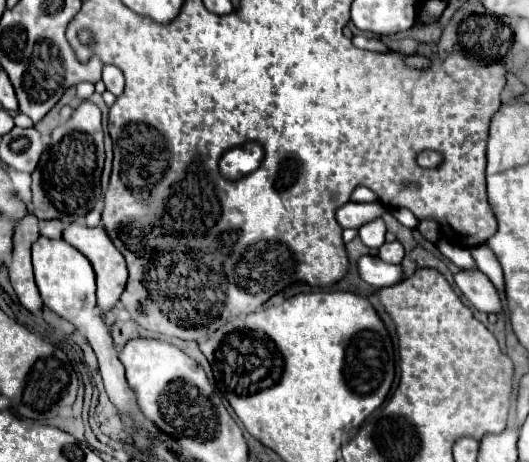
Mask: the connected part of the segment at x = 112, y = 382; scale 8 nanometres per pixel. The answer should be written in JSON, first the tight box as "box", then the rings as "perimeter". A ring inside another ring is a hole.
{"box":[32,237,162,441],"perimeter":[[[40,237],[34,245],[32,245],[32,263],[34,263],[34,277],[36,277],[36,285],[42,297],[42,303],[54,311],[56,315],[60,315],[62,319],[70,321],[90,343],[90,347],[94,349],[96,357],[98,357],[98,365],[100,365],[100,375],[106,387],[106,393],[110,397],[110,401],[120,409],[120,413],[126,413],[126,417],[130,417],[134,421],[134,427],[144,429],[154,441],[162,441],[162,433],[158,431],[158,427],[154,427],[152,421],[148,421],[146,417],[142,417],[136,401],[134,401],[134,393],[130,391],[130,387],[126,385],[124,379],[124,367],[118,359],[118,351],[114,347],[114,339],[110,335],[108,325],[102,319],[102,313],[96,305],[96,279],[94,279],[94,269],[90,265],[90,261],[72,245],[68,245],[64,239],[46,239]]]}

